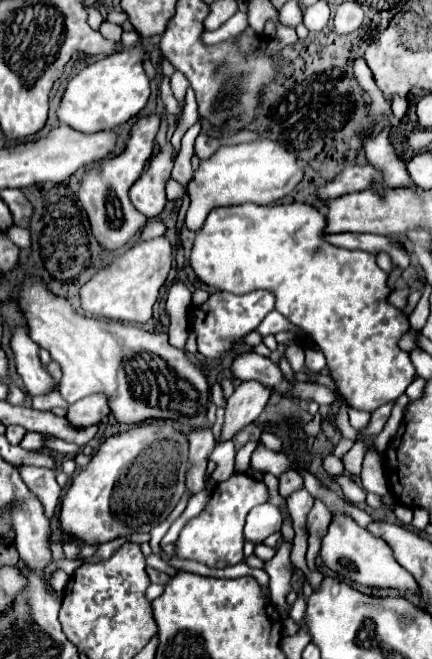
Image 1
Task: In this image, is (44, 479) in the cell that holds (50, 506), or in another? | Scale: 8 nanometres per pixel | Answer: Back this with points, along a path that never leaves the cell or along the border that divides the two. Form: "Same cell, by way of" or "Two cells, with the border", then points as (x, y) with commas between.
Same cell, by way of (49, 492)

